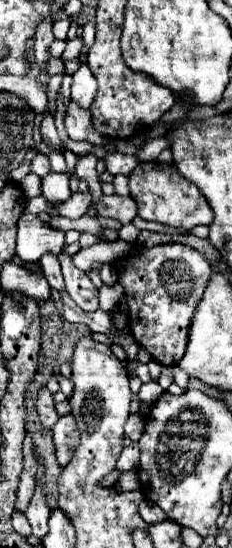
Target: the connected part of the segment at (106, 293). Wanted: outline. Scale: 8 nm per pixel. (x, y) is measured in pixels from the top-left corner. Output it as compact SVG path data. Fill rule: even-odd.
M117 283L115 287L107 287L107 285L103 285L99 293L101 293L101 309L103 309L105 313L111 313L111 311L117 307L119 297L123 295L123 289L121 289L119 283Z

